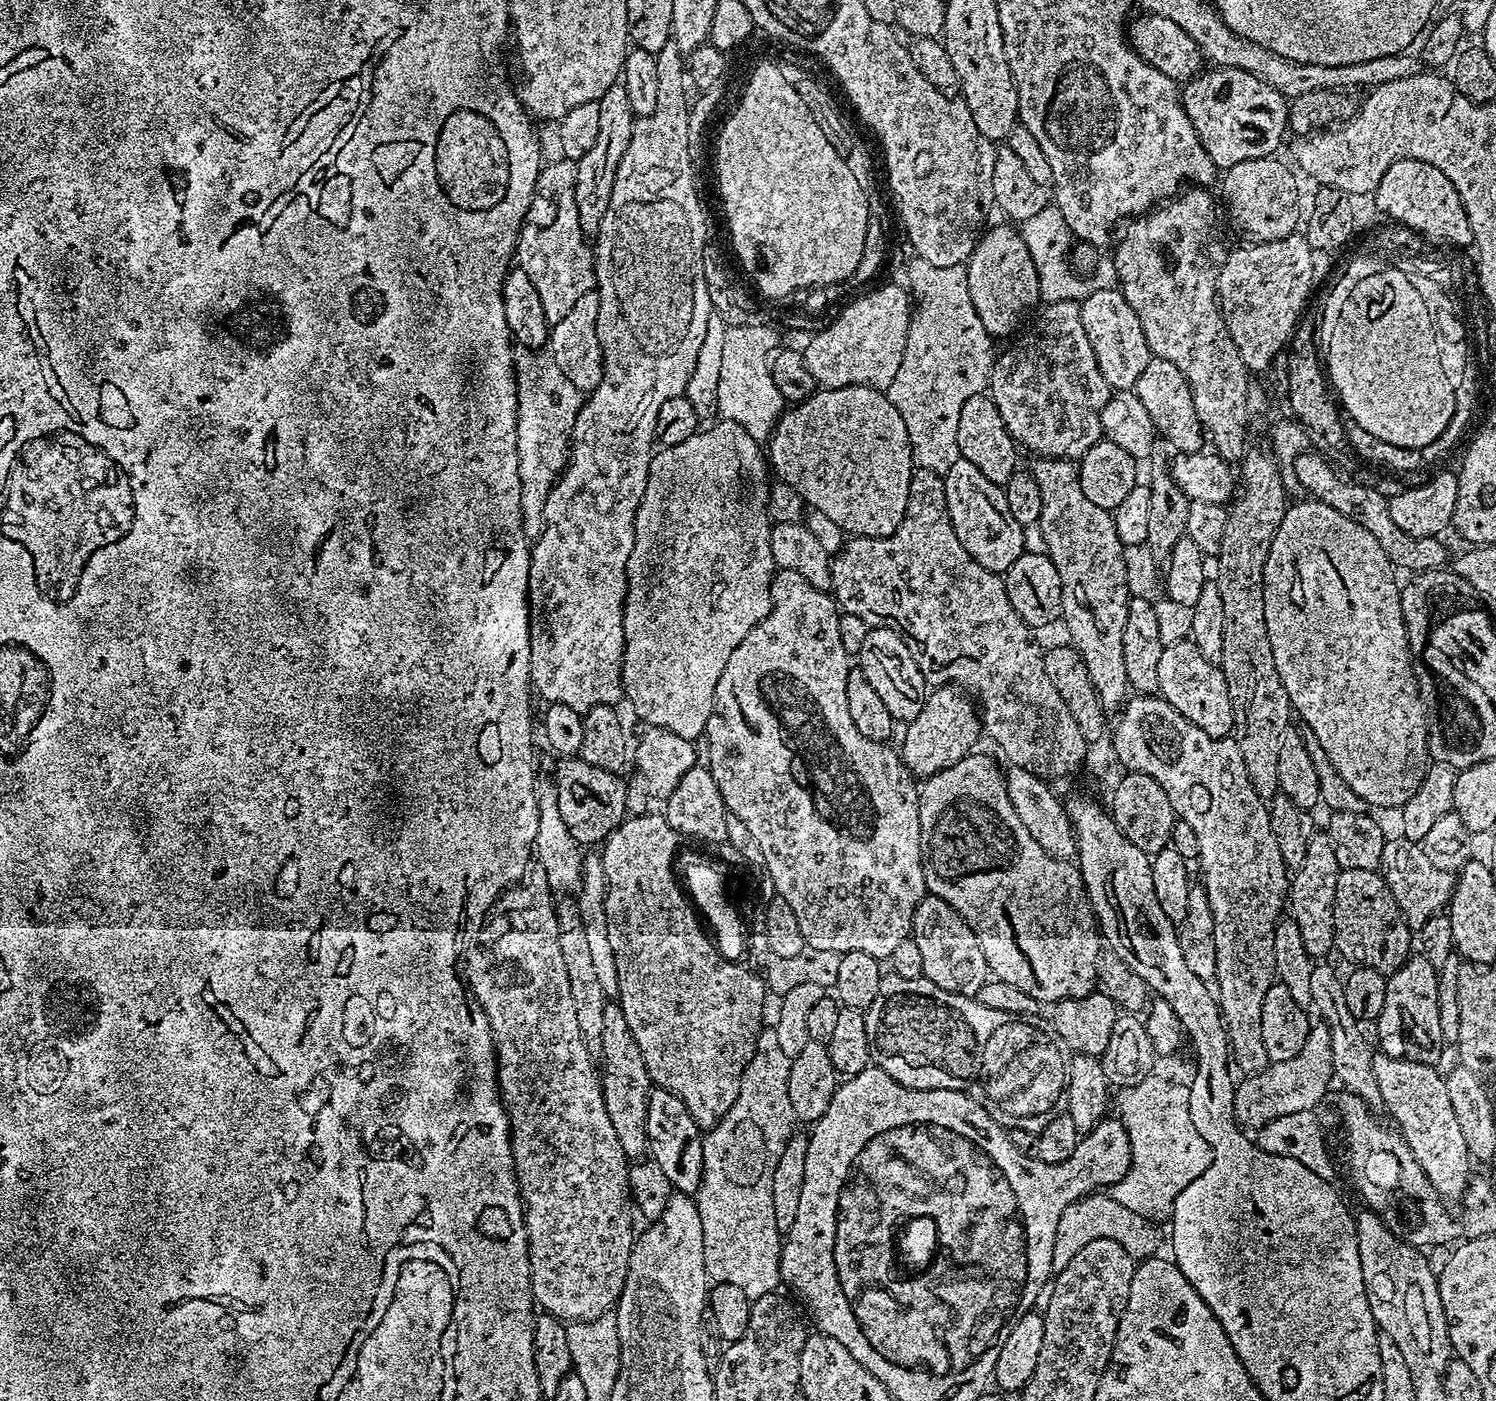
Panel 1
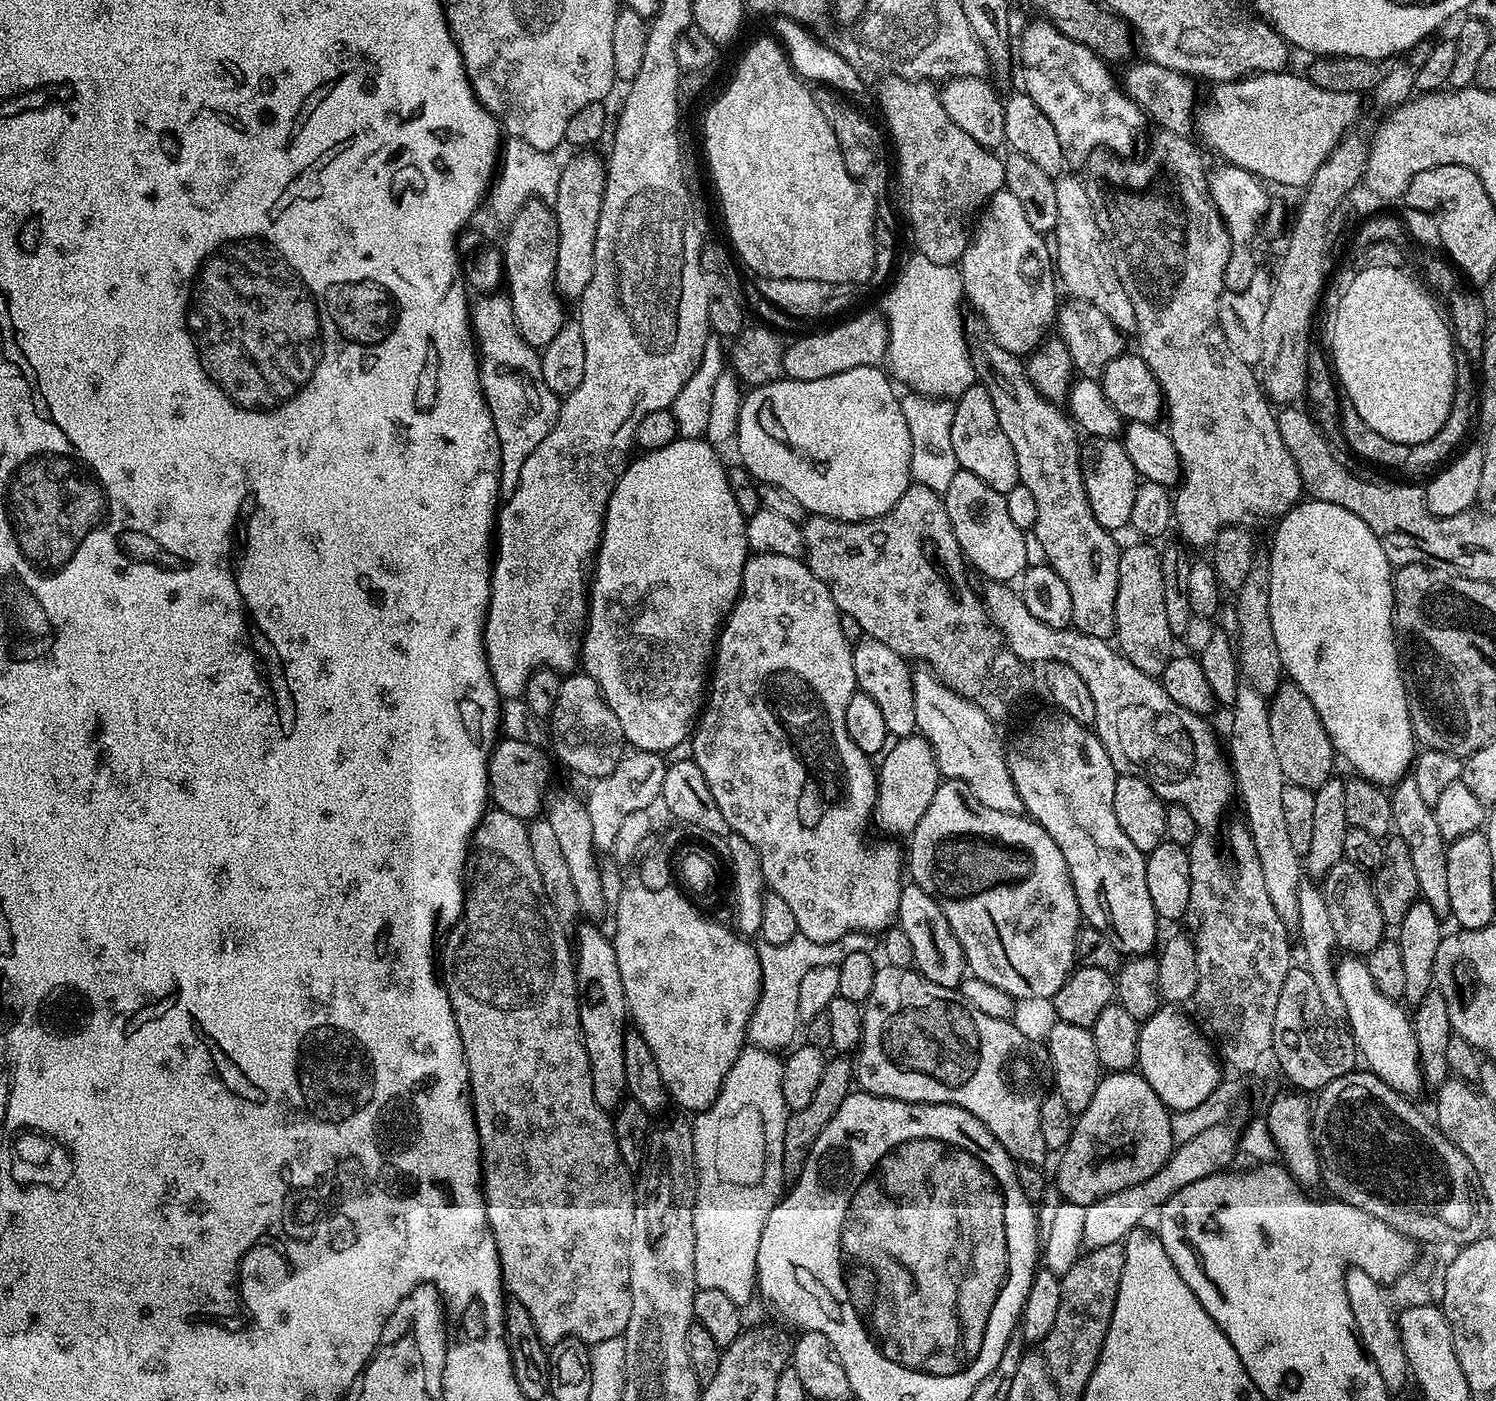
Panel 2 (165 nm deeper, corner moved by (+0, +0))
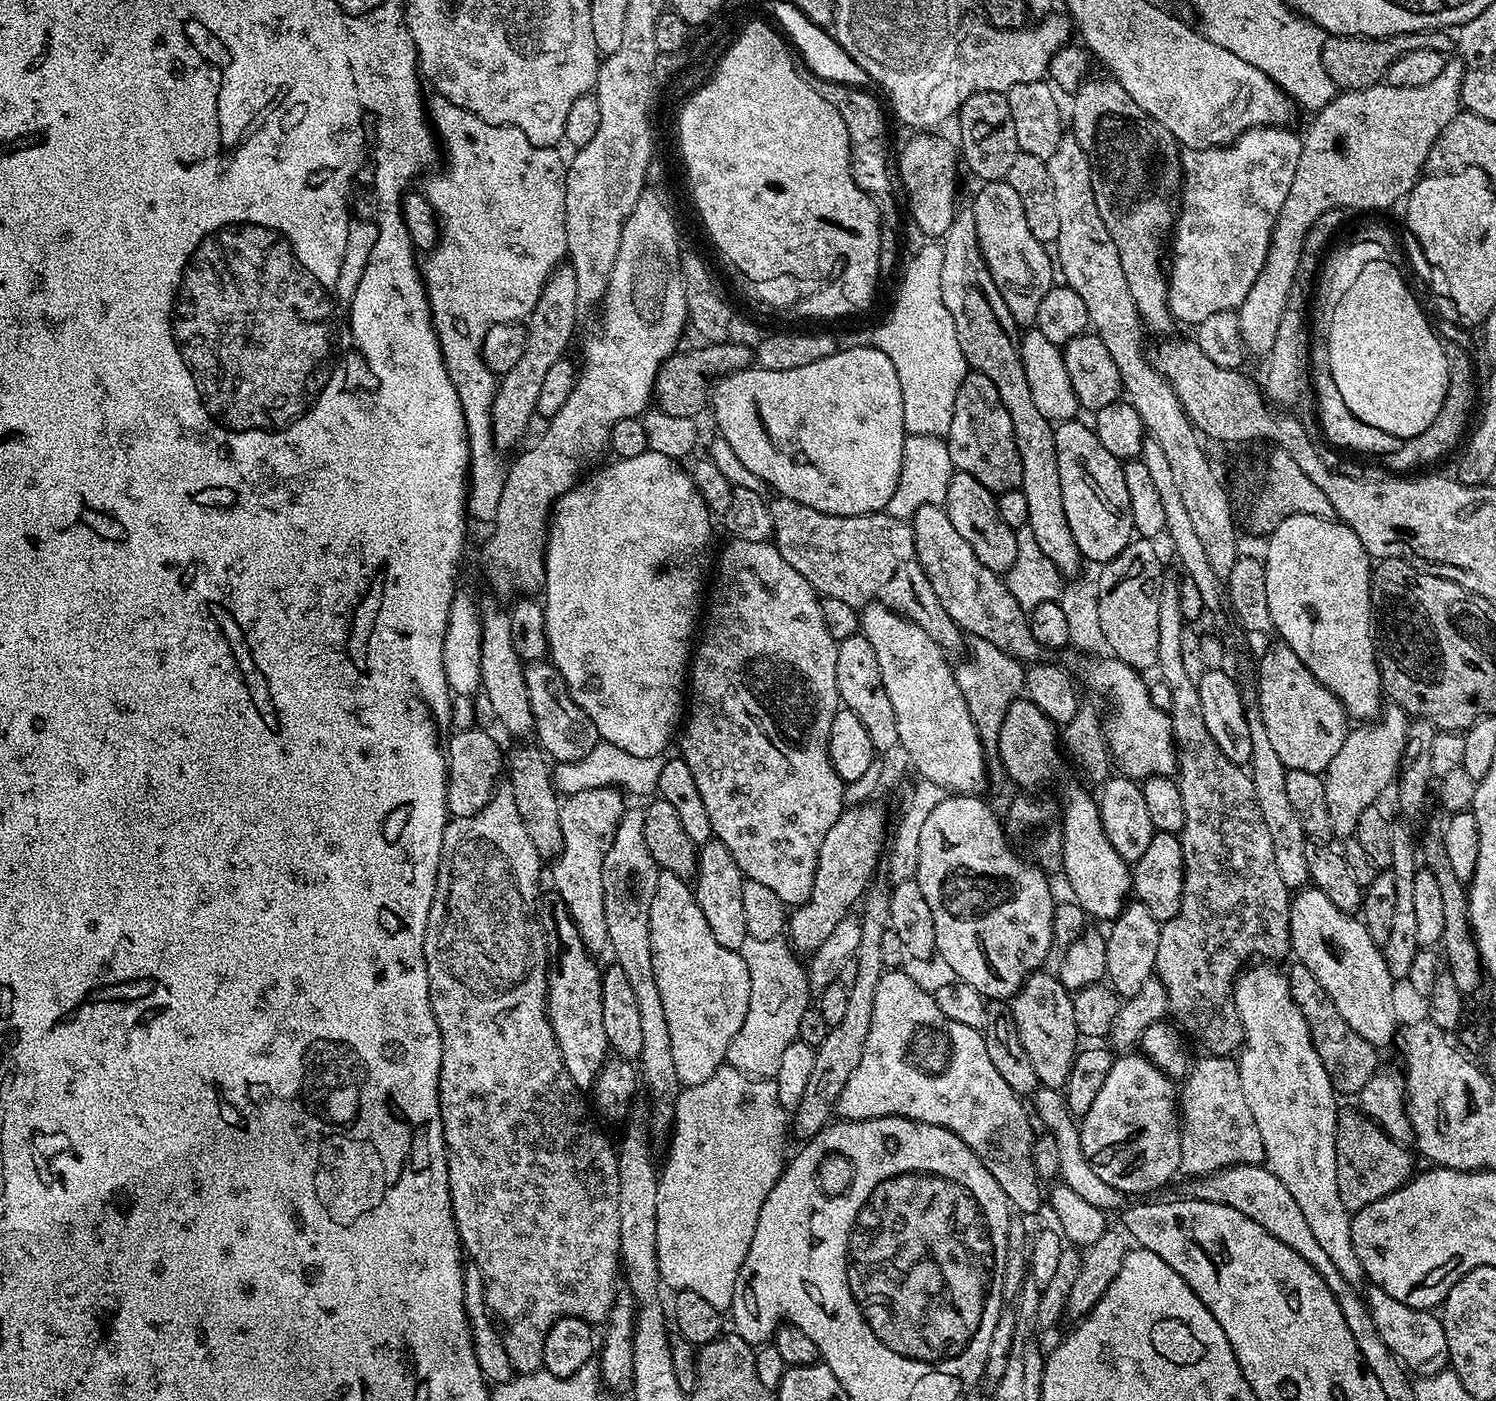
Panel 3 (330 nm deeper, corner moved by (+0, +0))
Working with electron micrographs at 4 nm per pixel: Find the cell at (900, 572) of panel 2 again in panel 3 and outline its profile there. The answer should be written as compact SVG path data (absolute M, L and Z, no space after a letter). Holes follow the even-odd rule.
M777 495L775 499L768 509L778 554L810 582L817 594L839 598L857 610L868 604L885 604L926 630L940 648L951 650L959 646L960 627L946 614L942 602L938 602L938 594L934 594L934 586L930 586L930 578L926 578L922 562L918 562L908 520L894 518L886 510L865 516L831 516L802 506L794 498Z

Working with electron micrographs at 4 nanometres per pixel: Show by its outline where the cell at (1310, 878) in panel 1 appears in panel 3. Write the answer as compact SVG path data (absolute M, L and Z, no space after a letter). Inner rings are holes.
M1392 702L1371 722L1361 723L1349 731L1346 742L1342 742L1338 754L1334 754L1330 766L1322 774L1333 837L1351 837L1356 831L1362 810L1373 807L1379 801L1376 799L1380 796L1380 784L1391 785L1397 779L1409 723L1408 713Z

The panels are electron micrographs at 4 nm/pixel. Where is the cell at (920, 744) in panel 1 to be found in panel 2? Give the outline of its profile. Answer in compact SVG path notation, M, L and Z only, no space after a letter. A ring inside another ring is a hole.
M919 734L897 739L883 753L880 762L876 778L876 807L872 810L872 820L884 831L881 833L889 837L907 837L914 826L918 826L922 814L926 814L926 806L930 806L930 801L942 783L940 767L934 758L932 747Z

